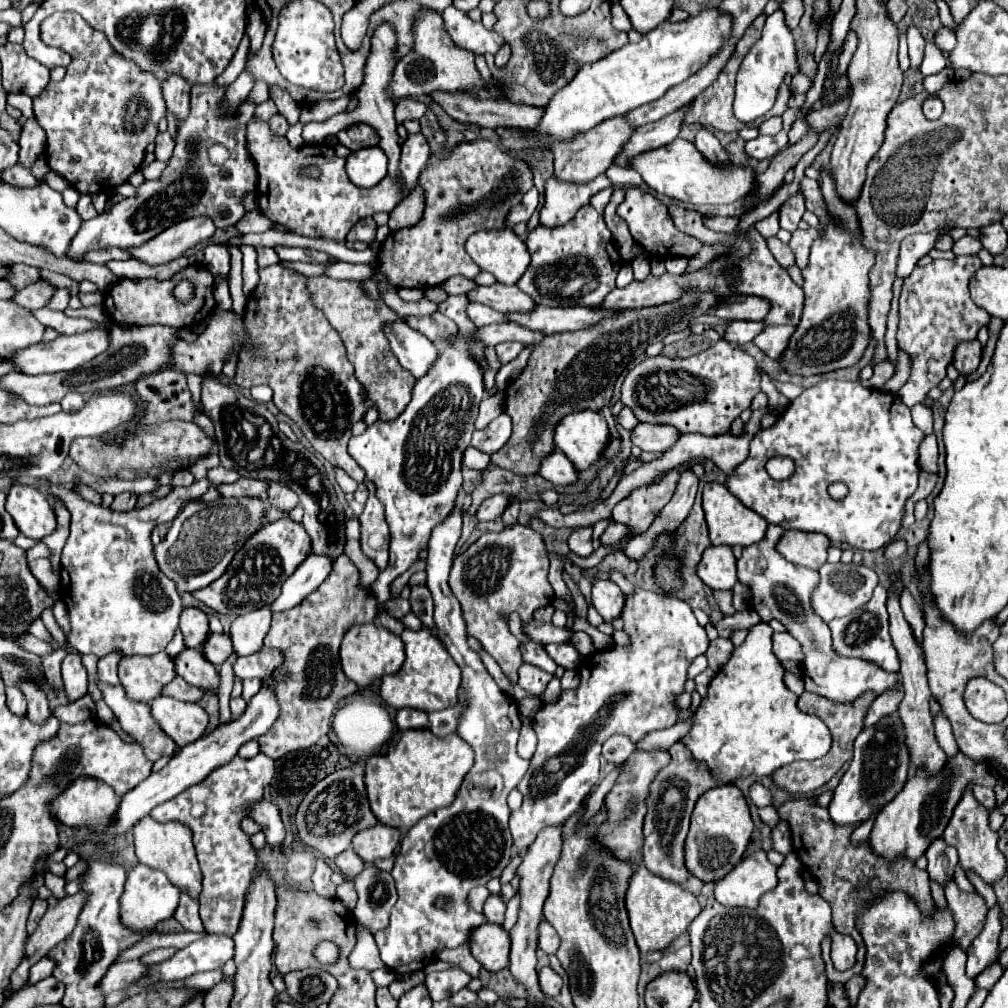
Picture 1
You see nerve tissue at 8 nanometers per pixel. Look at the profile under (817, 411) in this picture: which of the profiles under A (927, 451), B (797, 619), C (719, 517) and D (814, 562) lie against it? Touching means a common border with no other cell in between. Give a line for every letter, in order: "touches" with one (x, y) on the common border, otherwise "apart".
A: touches (918, 454)
B: touches (778, 525)
C: touches (746, 505)
D: touches (812, 532)

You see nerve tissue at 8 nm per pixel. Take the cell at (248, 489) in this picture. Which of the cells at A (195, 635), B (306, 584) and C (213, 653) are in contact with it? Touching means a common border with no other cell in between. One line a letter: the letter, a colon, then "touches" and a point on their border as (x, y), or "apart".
A: apart
B: apart
C: apart

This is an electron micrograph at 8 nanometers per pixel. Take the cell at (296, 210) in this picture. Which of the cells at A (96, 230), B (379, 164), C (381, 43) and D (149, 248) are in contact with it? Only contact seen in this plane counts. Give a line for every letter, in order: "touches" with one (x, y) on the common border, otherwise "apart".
A: touches (251, 158)
B: touches (354, 183)
C: touches (314, 143)
D: apart

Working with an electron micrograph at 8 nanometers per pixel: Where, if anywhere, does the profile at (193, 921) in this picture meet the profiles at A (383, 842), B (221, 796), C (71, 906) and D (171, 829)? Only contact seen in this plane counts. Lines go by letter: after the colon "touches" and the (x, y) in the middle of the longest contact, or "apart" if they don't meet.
A: apart
B: touches (199, 915)
C: apart
D: touches (190, 895)

